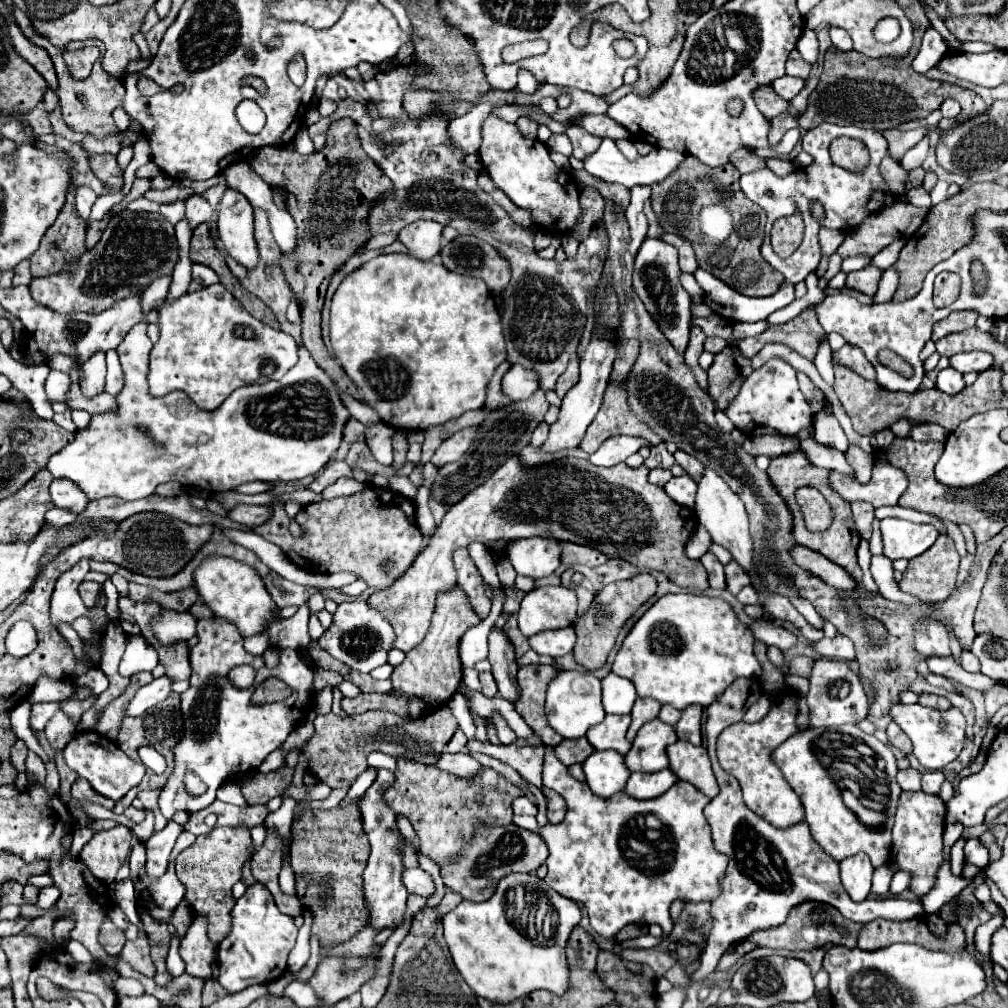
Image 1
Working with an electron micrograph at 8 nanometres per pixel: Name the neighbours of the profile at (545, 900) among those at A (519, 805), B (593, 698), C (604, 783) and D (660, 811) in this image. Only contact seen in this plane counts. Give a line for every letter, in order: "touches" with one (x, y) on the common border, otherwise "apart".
A: apart
B: apart
C: apart
D: touches (560, 894)

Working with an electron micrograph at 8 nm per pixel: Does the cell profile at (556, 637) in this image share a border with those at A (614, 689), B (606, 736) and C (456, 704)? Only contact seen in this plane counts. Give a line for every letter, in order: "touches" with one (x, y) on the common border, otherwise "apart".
A: apart
B: apart
C: apart

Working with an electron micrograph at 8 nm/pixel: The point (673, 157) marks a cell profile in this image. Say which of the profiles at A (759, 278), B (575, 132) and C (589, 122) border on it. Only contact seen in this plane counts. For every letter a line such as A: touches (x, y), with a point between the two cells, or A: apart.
A: touches (670, 172)
B: touches (593, 151)
C: touches (608, 138)

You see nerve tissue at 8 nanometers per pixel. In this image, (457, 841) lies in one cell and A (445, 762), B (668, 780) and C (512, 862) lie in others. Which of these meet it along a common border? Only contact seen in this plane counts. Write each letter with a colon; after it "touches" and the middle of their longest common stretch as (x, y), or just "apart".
A: touches (445, 771)
B: apart
C: touches (472, 839)

